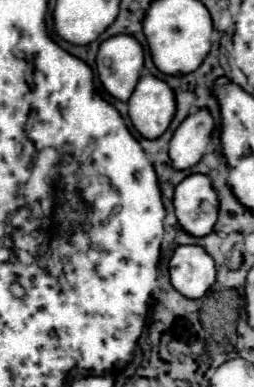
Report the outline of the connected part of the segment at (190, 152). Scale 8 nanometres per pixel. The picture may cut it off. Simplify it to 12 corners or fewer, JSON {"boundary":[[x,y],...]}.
{"boundary":[[207,110],[189,114],[169,140],[171,166],[195,166],[211,140]]}

